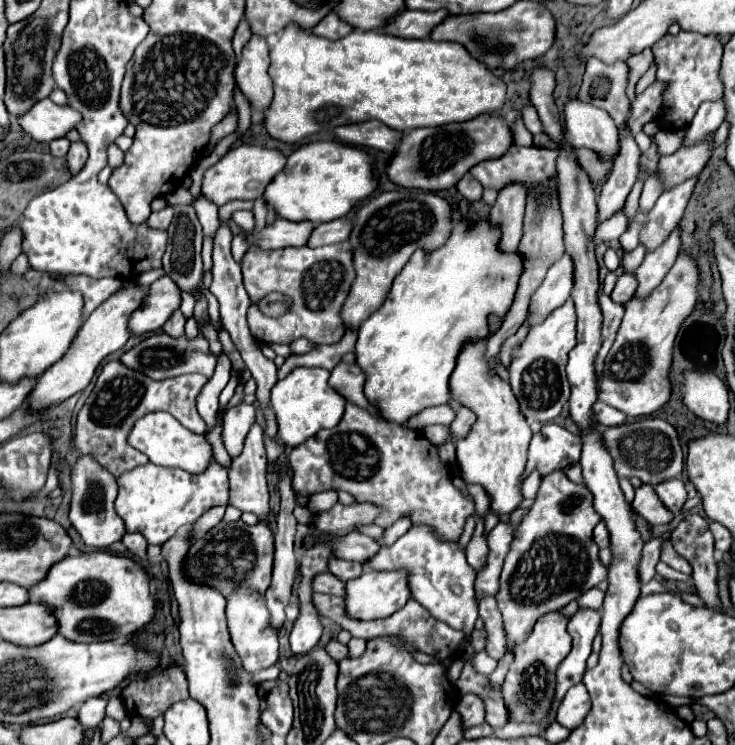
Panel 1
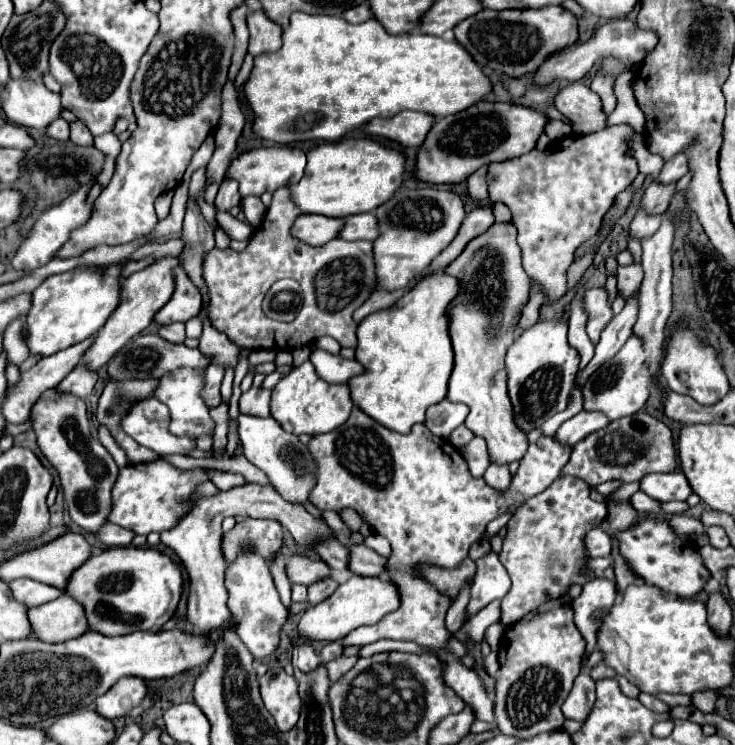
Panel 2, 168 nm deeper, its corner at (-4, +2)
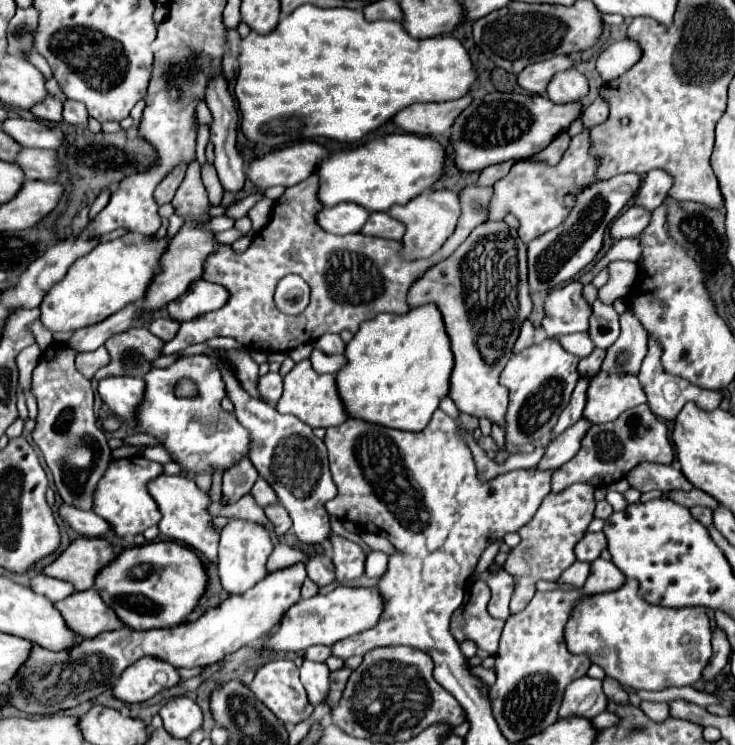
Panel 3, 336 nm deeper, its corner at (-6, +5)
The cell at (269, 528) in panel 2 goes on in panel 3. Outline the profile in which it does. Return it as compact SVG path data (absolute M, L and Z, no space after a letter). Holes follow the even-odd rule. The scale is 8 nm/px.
M272 503L272 505L266 505L264 507L264 513L268 517L268 521L274 525L274 533L280 537L284 535L290 527L292 527L292 521L286 513L286 509L280 505L280 503Z

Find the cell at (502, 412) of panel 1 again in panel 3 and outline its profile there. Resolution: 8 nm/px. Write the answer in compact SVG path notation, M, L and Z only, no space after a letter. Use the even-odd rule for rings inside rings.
M486 221L480 227L476 227L470 233L470 237L448 259L430 267L420 279L412 283L408 291L410 309L422 307L426 303L434 303L442 313L454 353L454 369L450 375L448 397L456 403L460 411L474 417L488 417L492 423L504 427L508 389L498 383L498 377L506 361L512 357L512 347L514 341L518 339L520 325L528 319L532 311L528 279L526 279L526 245L518 237L518 233L510 229L504 221Z

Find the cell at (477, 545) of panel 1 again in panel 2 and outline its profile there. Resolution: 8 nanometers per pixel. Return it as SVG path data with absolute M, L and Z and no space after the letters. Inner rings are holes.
M490 464L488 470L486 470L486 474L484 474L484 480L486 480L486 484L488 484L490 488L496 488L498 492L502 492L502 490L508 486L508 482L512 480L512 476L510 476L510 472L508 472L508 466Z

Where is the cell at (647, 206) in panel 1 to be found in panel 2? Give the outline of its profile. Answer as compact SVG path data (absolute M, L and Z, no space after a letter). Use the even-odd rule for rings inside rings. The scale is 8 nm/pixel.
M640 210L640 212L634 216L632 224L630 224L630 234L636 236L636 238L650 236L650 234L654 234L654 232L658 230L660 222L662 222L662 216L652 216L652 214Z

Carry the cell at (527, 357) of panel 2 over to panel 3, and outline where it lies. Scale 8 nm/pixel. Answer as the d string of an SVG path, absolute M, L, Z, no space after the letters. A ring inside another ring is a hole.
M544 339L508 361L500 375L500 383L510 393L510 403L504 417L506 441L514 445L534 443L552 431L558 421L558 413L562 413L562 409L570 403L570 395L580 379L576 369L578 361L580 359L564 351L556 339Z

